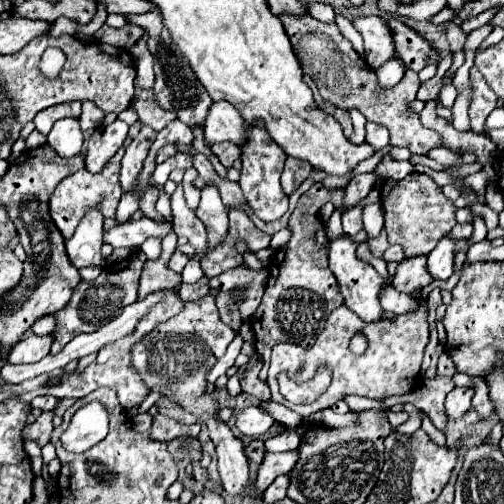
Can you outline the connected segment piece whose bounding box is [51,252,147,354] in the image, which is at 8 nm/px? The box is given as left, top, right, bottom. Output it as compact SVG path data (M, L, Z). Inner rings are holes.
M143 252L131 254L121 266L107 266L99 274L97 280L93 282L79 282L73 290L73 296L69 304L55 314L57 328L53 330L53 344L51 344L51 354L59 354L63 346L73 340L77 334L87 334L95 332L105 320L117 318L119 312L123 312L125 306L137 300L137 286L139 286L139 274L145 264L147 256Z

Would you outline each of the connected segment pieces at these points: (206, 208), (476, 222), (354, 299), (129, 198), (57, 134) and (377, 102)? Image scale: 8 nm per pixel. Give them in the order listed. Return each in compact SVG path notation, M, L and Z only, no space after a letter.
M205 188L201 194L201 204L195 210L197 218L207 228L207 246L209 250L219 248L219 244L225 240L229 222L227 222L227 208L219 200L217 188Z
M475 217L473 220L473 233L468 238L471 245L486 238L488 230L485 226L484 220L481 217Z
M347 236L331 240L329 242L329 268L337 278L337 284L339 284L341 296L345 300L345 306L351 312L355 312L367 324L369 322L379 322L383 318L383 308L379 304L379 296L381 296L383 288L387 286L387 280L381 274L377 274L373 266L361 262L355 256L355 248L357 248L357 244L351 242Z
M123 194L121 196L121 202L119 202L119 208L117 208L117 214L115 214L115 220L117 222L129 222L131 220L131 216L137 212L137 208L139 208L139 196L135 196L135 194Z
M65 118L55 122L53 130L47 136L47 144L61 156L61 158L71 158L77 156L81 146L83 146L83 132L79 126L79 120L75 118Z
M279 14L279 20L285 26L285 32L287 32L287 36L289 36L291 44L293 44L295 56L299 58L303 72L307 76L311 76L311 80L317 84L321 96L327 102L331 102L337 108L341 108L341 110L353 110L353 108L359 110L369 122L383 124L385 128L389 128L389 134L391 134L389 146L377 150L373 156L360 162L353 170L351 176L327 175L322 181L326 188L344 189L350 182L350 178L357 174L374 171L378 163L383 160L383 156L387 156L389 150L395 148L395 146L405 146L413 154L419 154L419 156L427 156L431 148L443 146L441 136L435 130L427 130L427 128L421 126L419 114L407 112L409 102L415 100L417 90L421 86L417 72L407 70L397 86L383 90L383 88L379 88L375 70L369 68L365 64L365 60L353 50L351 42L339 32L335 22L319 22L319 20L313 20L311 16L303 18L303 16L293 16L293 14Z

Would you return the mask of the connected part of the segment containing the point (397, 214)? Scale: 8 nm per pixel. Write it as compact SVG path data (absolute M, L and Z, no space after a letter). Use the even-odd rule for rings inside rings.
M407 176L401 182L385 180L381 186L381 204L385 210L385 232L389 244L399 244L405 258L429 254L437 242L455 226L455 206L429 176Z

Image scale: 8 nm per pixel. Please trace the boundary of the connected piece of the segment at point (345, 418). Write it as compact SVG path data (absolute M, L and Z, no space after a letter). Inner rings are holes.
M331 408L323 410L323 424L331 428L343 428L343 426L353 426L357 424L357 414L347 412L347 414L335 414Z

